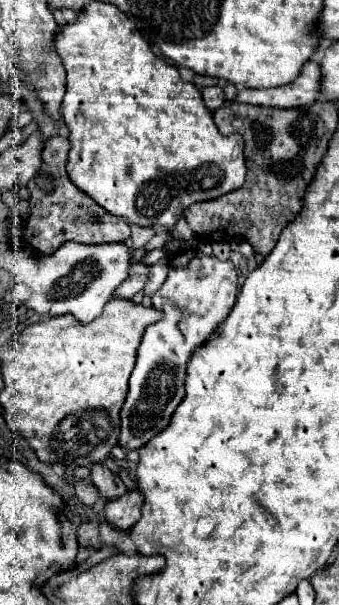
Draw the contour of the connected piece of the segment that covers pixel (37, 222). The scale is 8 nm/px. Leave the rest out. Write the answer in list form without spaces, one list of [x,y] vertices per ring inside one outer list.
[[[50,137],[44,145],[44,165],[40,173],[28,183],[30,189],[30,219],[28,243],[40,253],[54,253],[64,241],[76,243],[112,243],[130,237],[130,225],[102,209],[90,195],[80,191],[68,177],[64,163],[68,159],[68,137]]]

